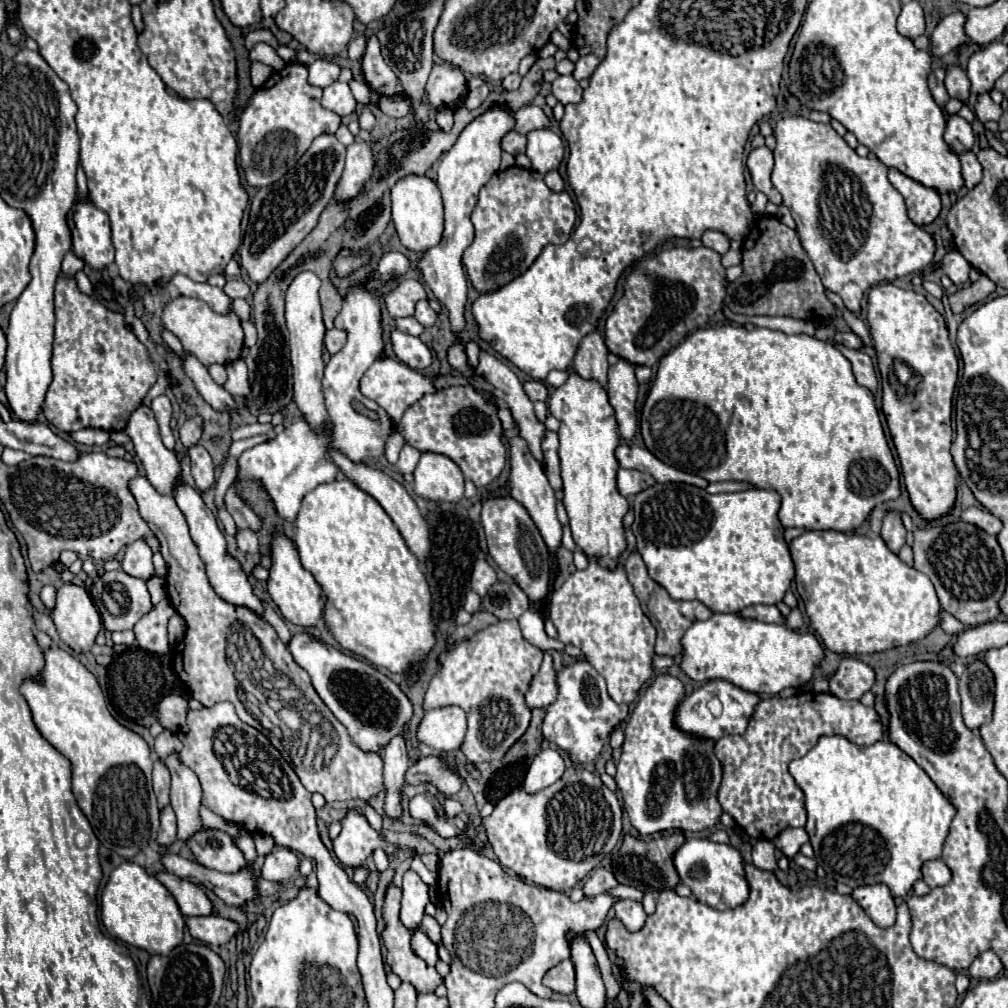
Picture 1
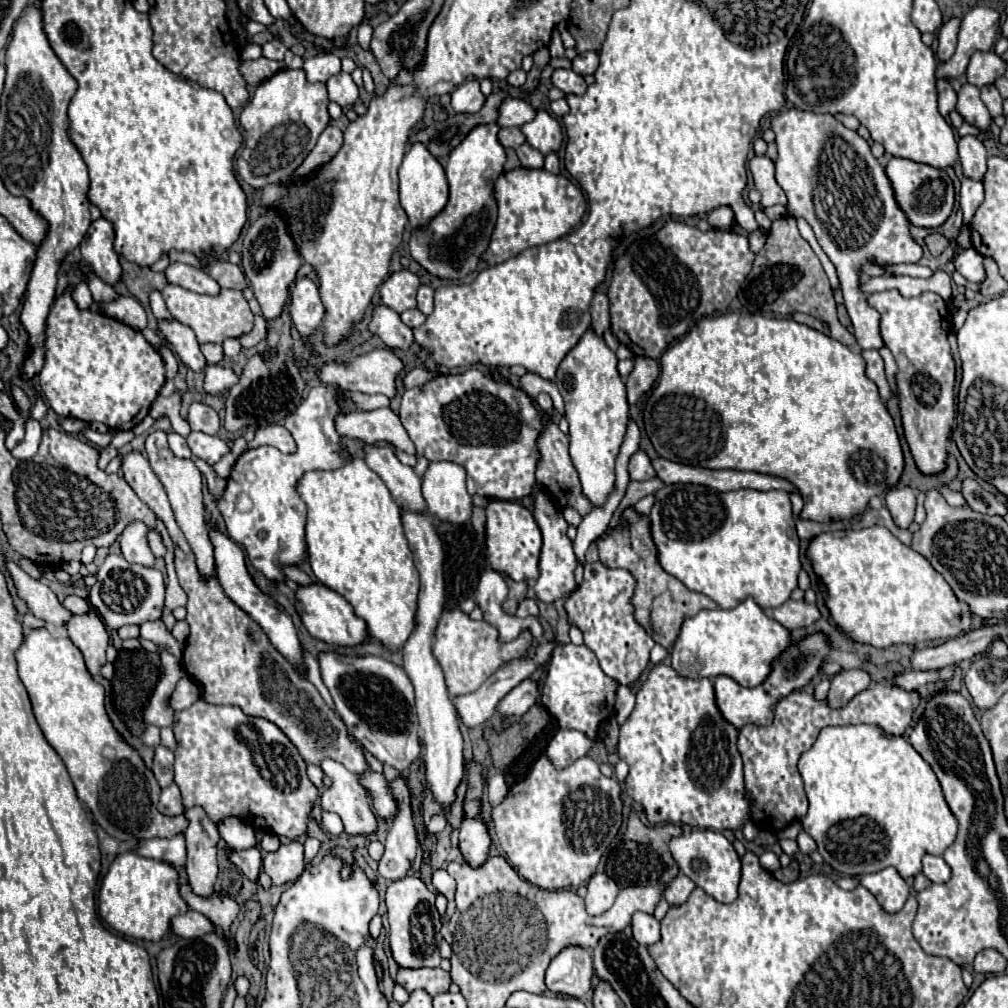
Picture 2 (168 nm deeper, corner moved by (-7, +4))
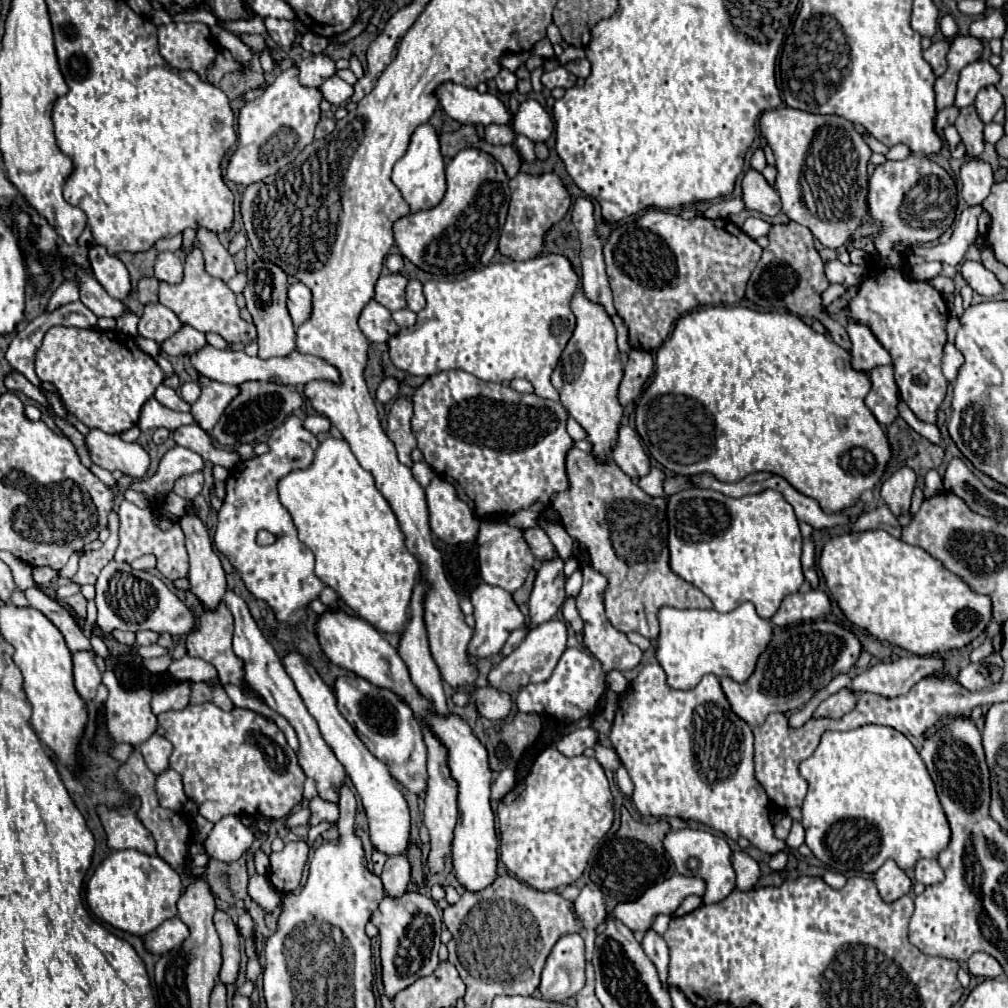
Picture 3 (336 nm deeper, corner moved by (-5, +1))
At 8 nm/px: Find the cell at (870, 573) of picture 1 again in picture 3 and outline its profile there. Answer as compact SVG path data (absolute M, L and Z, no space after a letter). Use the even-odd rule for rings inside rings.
M881 529L829 539L821 551L819 567L827 589L853 625L915 655L965 647L991 621L987 595L971 591L921 547L907 545Z

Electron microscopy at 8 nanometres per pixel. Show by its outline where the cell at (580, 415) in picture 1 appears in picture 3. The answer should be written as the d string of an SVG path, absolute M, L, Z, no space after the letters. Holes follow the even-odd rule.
M583 291L573 295L571 309L577 317L577 327L551 375L551 383L561 395L561 405L585 429L585 441L593 445L591 455L597 461L607 463L611 459L613 447L617 447L617 431L623 417L623 407L617 401L617 387L621 383L623 365L619 361L615 343L615 327L605 309L591 303Z

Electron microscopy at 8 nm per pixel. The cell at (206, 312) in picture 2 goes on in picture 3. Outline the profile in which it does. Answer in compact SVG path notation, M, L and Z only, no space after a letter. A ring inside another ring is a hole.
M193 247L185 261L185 277L179 285L161 283L159 285L159 301L169 307L185 325L201 333L219 333L227 343L249 343L257 337L257 329L253 323L245 323L239 315L239 307L235 303L235 293L215 277L209 277L203 269L203 255L197 247Z

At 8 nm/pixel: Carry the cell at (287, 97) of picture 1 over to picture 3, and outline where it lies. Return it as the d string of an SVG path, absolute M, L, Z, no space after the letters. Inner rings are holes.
M291 67L275 77L271 85L253 101L247 101L239 111L239 147L229 159L227 179L237 185L249 187L275 175L281 167L289 165L311 141L315 127L321 119L319 103L321 91L315 87L303 87L299 81L299 69Z

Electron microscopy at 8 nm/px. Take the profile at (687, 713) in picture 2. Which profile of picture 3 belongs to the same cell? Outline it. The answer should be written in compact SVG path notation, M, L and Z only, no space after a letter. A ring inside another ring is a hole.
M647 663L629 689L621 695L609 737L615 753L621 759L621 765L629 771L629 777L635 785L631 797L641 815L697 821L721 831L733 841L745 837L755 847L771 855L787 849L785 841L775 839L773 835L767 793L753 777L751 727L731 711L715 675L705 675L691 691L677 691L667 685L665 671L659 663Z

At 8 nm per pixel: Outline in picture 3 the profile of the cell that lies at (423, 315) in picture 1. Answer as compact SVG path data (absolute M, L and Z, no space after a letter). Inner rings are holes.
M411 279L407 285L407 307L415 313L419 313L425 307L425 295L423 285L417 279Z

